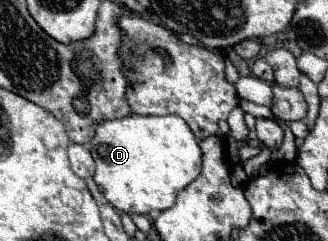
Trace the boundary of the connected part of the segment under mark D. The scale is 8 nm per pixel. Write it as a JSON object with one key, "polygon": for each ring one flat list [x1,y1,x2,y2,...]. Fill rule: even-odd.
{"polygon":[[127,115,115,121,103,121,97,125,95,137,91,139,91,153,97,165,93,175,95,183,115,209,129,215,147,215,151,211,169,209,175,203,175,195,201,173,201,149,197,145,197,139,191,133,189,125,177,115]]}

